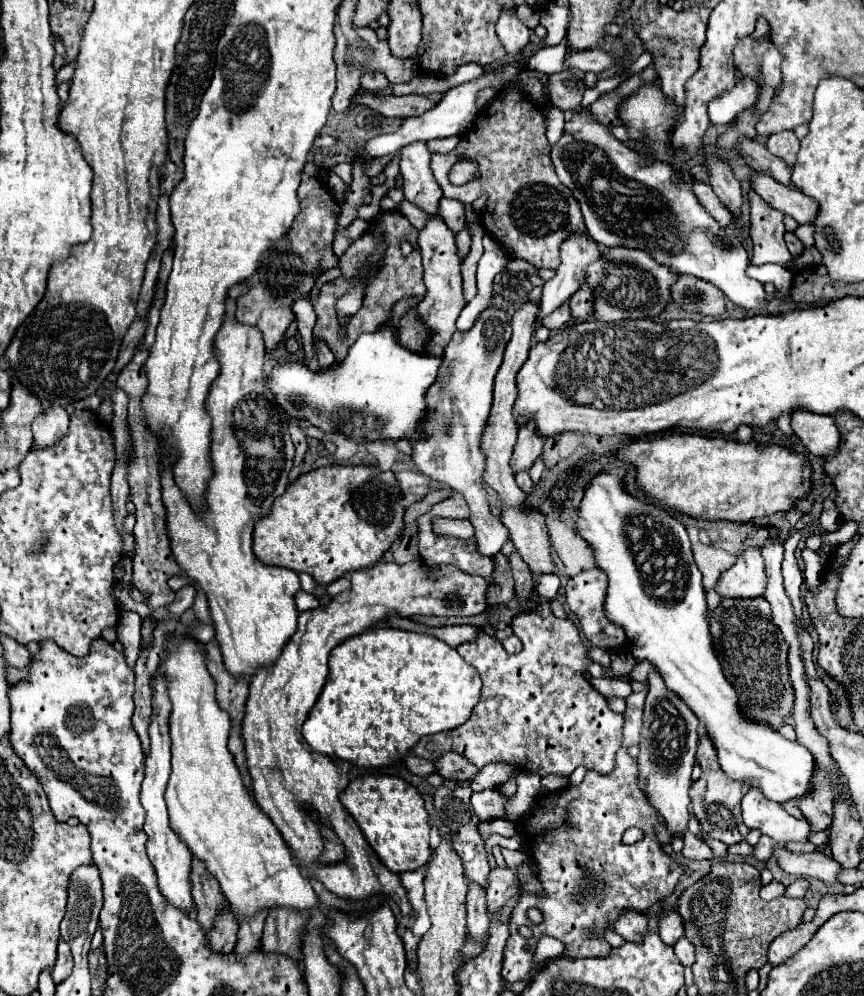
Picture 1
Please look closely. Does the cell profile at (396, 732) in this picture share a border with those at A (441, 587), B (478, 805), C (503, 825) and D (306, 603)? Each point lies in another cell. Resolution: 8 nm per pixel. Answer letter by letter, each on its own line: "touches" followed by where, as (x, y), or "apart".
A: touches (315, 703)
B: apart
C: apart
D: apart

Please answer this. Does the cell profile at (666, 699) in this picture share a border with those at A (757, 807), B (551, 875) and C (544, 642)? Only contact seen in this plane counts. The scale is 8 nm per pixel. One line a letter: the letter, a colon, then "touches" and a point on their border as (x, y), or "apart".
A: apart
B: touches (647, 795)
C: apart

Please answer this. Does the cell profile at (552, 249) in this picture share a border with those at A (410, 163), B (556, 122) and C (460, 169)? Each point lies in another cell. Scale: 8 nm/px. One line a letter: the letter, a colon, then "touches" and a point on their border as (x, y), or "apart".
A: touches (435, 177)
B: touches (546, 126)
C: touches (466, 182)

